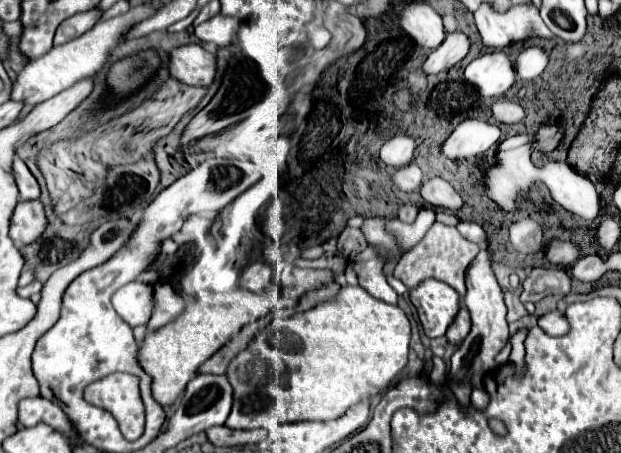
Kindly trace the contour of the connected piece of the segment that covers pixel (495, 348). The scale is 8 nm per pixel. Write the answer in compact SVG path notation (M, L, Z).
M459 222L457 224L457 230L471 242L475 242L481 250L479 254L475 256L475 260L469 264L467 268L467 294L465 294L465 306L469 308L471 312L471 320L473 320L473 328L471 332L467 334L465 342L461 342L461 346L455 350L455 354L451 356L451 374L459 380L463 378L471 378L473 384L477 388L481 388L483 384L483 376L495 368L495 356L499 354L499 350L503 348L503 344L507 342L509 338L509 326L507 326L507 320L505 320L505 302L503 302L503 290L499 288L497 284L497 278L493 274L493 268L491 268L491 258L489 258L489 244L487 244L487 234L485 230L475 224L475 222Z

